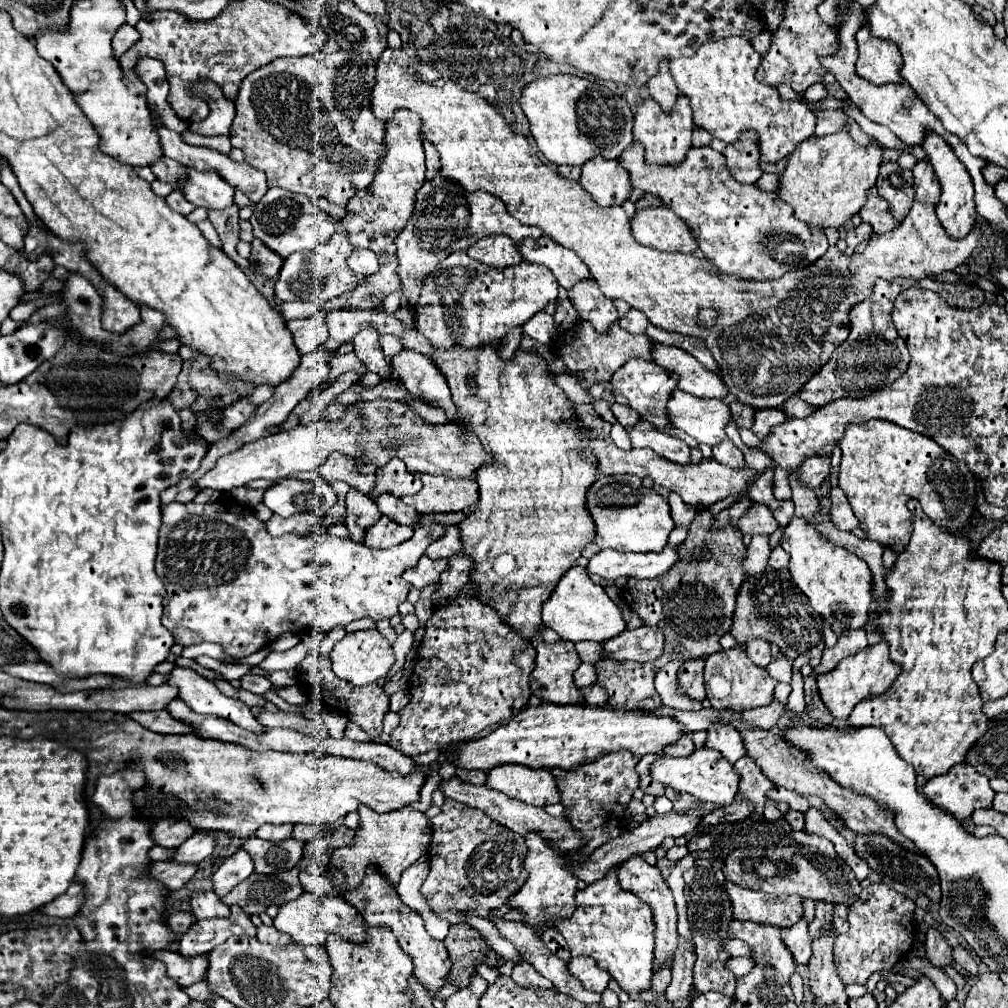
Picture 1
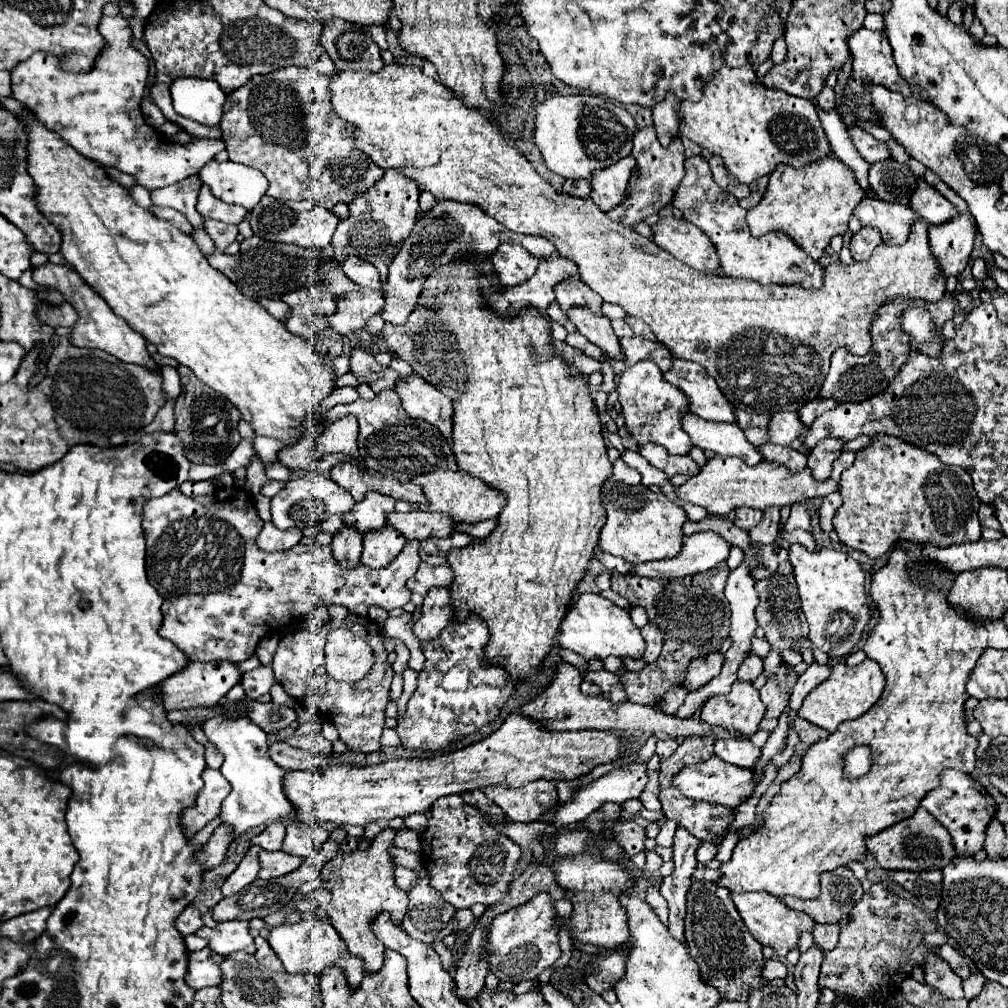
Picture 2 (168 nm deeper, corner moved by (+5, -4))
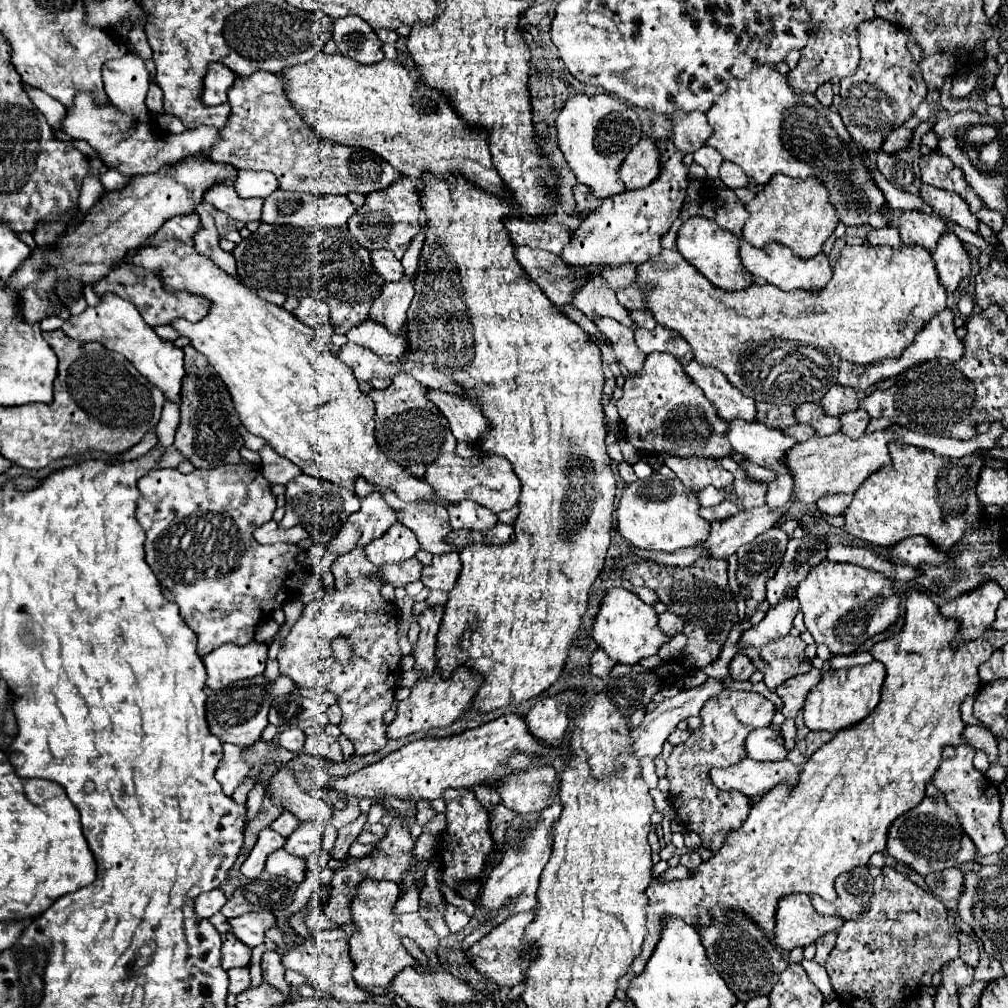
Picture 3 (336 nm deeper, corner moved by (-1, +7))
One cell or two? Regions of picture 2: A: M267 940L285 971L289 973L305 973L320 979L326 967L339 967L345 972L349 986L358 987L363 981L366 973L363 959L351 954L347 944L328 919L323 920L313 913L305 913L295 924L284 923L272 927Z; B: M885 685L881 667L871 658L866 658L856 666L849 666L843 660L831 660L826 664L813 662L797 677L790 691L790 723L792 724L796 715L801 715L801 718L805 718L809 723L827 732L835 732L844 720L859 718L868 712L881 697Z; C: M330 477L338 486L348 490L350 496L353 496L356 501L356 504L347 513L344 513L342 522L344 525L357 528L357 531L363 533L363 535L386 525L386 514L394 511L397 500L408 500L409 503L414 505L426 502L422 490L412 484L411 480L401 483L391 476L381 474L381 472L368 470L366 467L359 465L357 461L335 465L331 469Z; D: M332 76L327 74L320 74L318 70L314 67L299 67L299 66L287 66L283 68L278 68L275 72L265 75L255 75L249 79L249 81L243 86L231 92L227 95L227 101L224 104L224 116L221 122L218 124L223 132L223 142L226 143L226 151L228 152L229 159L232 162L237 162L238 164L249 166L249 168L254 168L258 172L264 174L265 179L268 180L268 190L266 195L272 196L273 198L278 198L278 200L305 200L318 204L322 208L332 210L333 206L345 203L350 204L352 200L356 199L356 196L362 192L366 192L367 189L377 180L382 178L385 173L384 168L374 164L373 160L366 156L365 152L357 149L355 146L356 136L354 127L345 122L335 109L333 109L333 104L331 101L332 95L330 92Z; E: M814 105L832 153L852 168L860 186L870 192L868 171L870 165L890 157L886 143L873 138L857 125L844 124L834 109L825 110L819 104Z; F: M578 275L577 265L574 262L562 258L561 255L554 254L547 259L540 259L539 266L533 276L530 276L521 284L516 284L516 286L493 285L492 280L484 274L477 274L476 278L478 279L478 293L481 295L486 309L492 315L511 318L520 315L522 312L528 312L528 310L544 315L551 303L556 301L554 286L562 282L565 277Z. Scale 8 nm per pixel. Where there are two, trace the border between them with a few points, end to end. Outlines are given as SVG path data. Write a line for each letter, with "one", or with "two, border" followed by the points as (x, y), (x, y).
A: one
B: two, border (835, 661), (828, 676), (804, 697), (797, 712), (798, 714)
C: two, border (396, 500), (384, 492), (368, 490), (362, 499), (356, 503)
D: one
E: two, border (845, 124), (844, 128), (848, 138), (860, 156), (870, 164)
F: one

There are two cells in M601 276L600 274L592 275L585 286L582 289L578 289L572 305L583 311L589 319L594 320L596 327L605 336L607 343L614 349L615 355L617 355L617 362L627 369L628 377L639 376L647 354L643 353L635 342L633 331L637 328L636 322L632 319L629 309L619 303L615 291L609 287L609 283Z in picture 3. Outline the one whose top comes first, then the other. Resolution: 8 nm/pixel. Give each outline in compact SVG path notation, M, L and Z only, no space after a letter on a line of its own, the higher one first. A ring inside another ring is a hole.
M592 275L585 286L578 289L572 305L583 311L591 320L609 317L632 331L636 330L636 322L632 319L631 312L619 303L615 291L601 276Z
M602 317L594 322L601 334L605 336L607 343L614 349L617 362L627 369L628 377L639 376L647 354L637 347L632 329L620 325L618 321L609 317Z

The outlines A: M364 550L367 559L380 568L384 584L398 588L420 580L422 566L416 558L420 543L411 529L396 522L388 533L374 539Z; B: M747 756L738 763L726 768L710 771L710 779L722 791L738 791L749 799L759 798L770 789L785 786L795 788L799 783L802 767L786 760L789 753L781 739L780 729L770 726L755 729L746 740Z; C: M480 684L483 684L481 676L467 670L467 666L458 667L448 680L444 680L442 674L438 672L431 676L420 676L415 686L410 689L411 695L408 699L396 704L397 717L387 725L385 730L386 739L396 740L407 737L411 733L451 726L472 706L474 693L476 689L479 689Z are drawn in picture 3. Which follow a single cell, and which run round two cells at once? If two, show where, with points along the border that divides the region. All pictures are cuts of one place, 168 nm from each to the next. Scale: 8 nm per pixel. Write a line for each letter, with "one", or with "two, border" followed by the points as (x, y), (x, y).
A: two, border (415, 558), (411, 557), (400, 563), (387, 563), (381, 568)
B: two, border (746, 756), (761, 761), (785, 760)
C: one

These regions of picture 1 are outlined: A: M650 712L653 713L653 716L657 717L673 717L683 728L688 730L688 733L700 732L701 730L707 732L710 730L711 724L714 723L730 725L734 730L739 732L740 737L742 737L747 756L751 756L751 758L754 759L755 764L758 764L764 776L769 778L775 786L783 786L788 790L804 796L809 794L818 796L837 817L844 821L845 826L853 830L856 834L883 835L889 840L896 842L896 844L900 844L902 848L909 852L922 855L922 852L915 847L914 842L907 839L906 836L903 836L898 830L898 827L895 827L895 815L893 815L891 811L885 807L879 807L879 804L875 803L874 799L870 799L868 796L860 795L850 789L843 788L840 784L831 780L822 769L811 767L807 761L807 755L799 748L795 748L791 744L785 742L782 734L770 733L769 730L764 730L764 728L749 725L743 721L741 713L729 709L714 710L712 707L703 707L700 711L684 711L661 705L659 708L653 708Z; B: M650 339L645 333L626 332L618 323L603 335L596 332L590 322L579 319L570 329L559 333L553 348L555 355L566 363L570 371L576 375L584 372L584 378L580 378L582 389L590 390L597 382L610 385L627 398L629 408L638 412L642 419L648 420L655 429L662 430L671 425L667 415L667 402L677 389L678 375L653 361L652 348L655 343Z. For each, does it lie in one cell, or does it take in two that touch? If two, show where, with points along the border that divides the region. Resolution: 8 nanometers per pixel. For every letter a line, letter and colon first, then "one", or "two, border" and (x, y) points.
A: one
B: two, border (652, 361), (638, 356), (631, 357), (610, 377), (608, 380), (609, 384)

